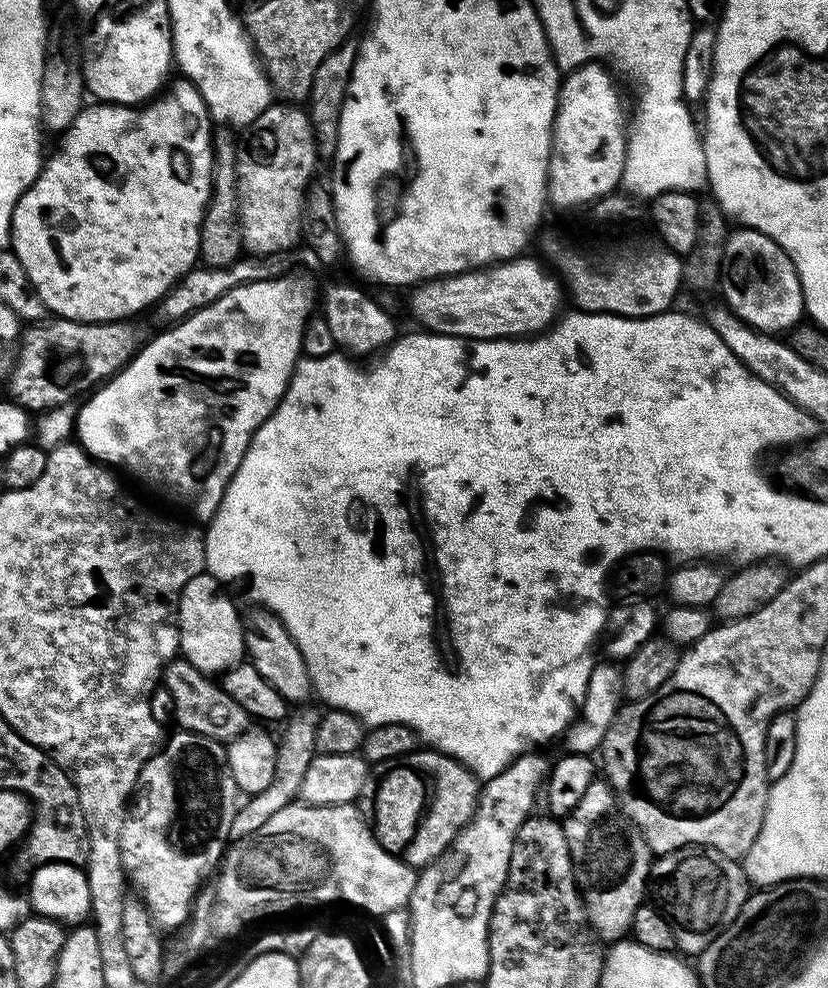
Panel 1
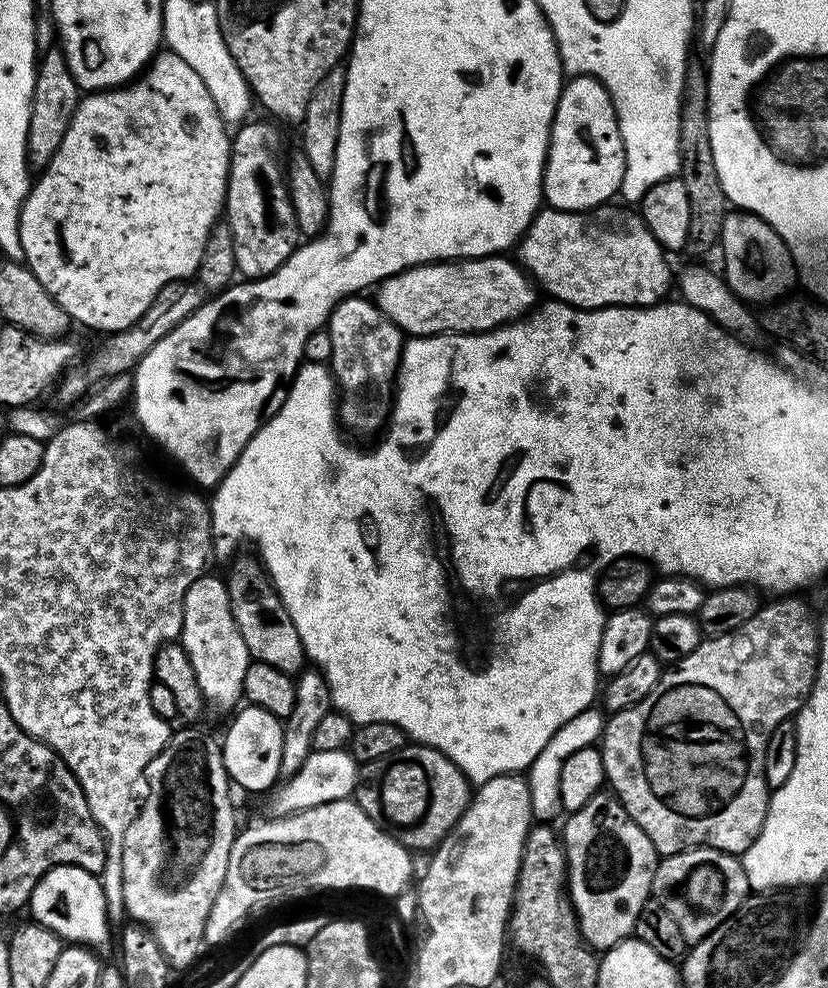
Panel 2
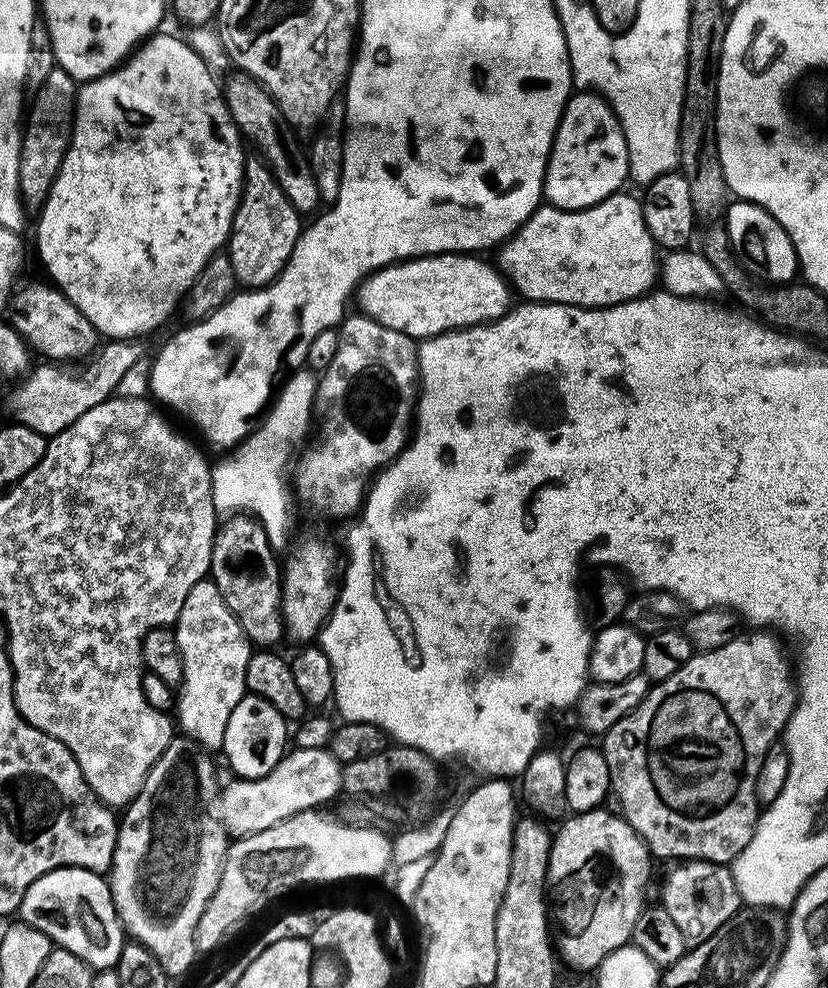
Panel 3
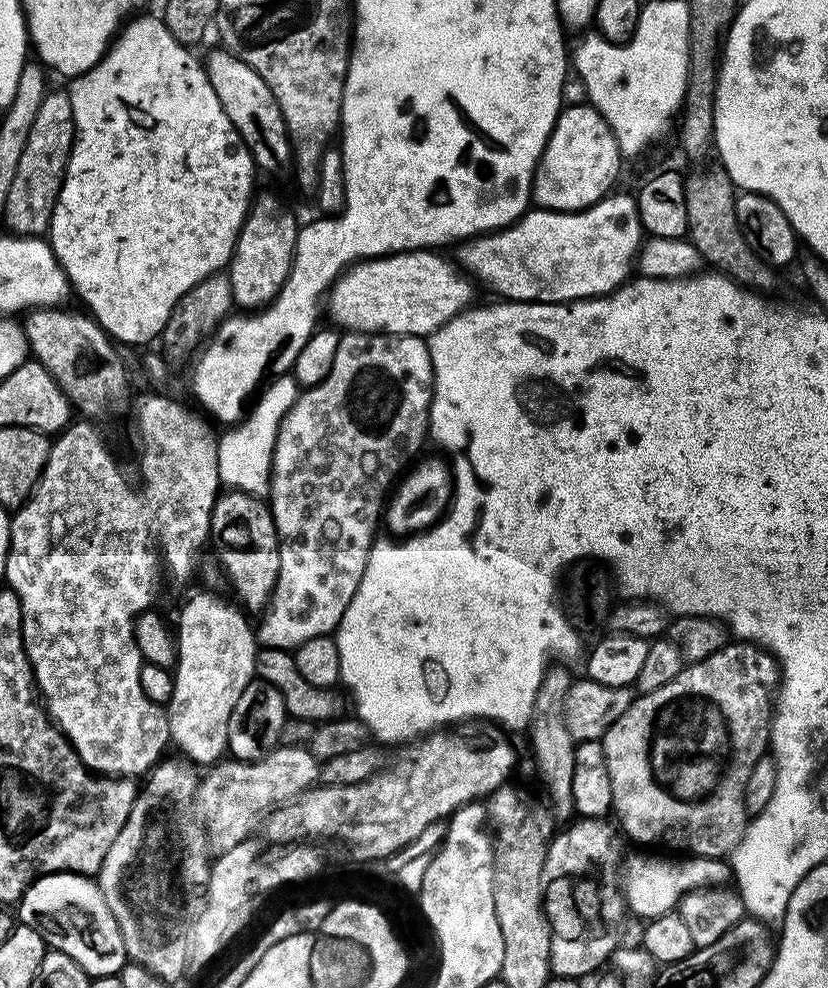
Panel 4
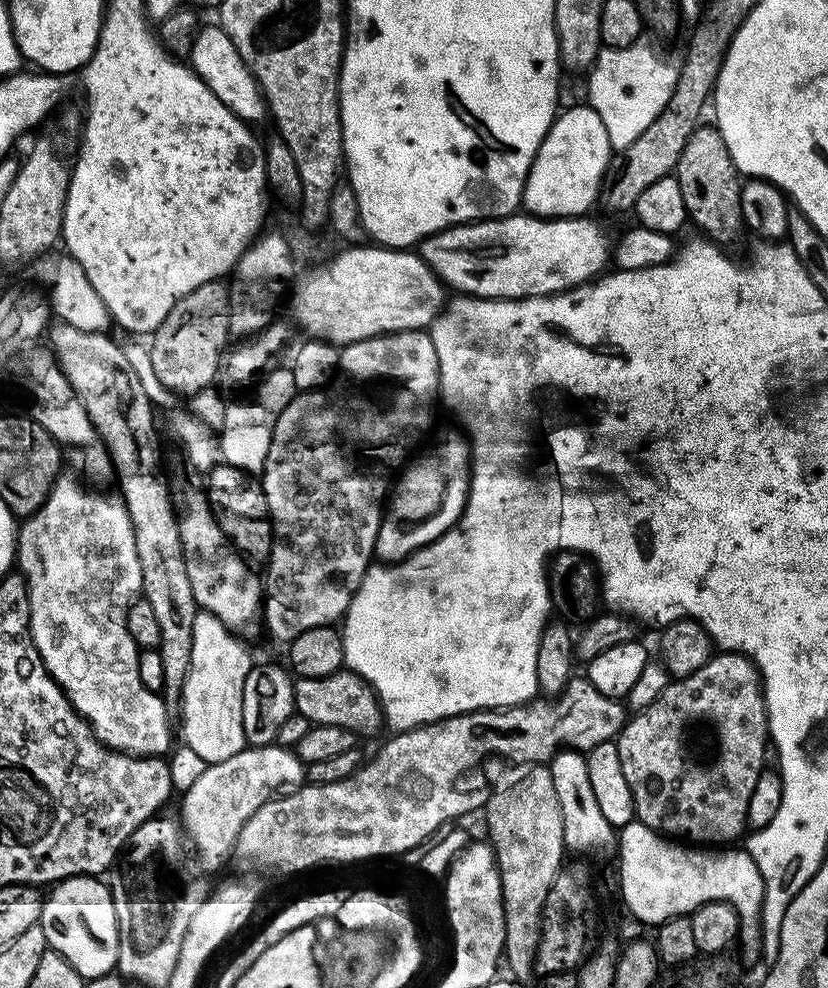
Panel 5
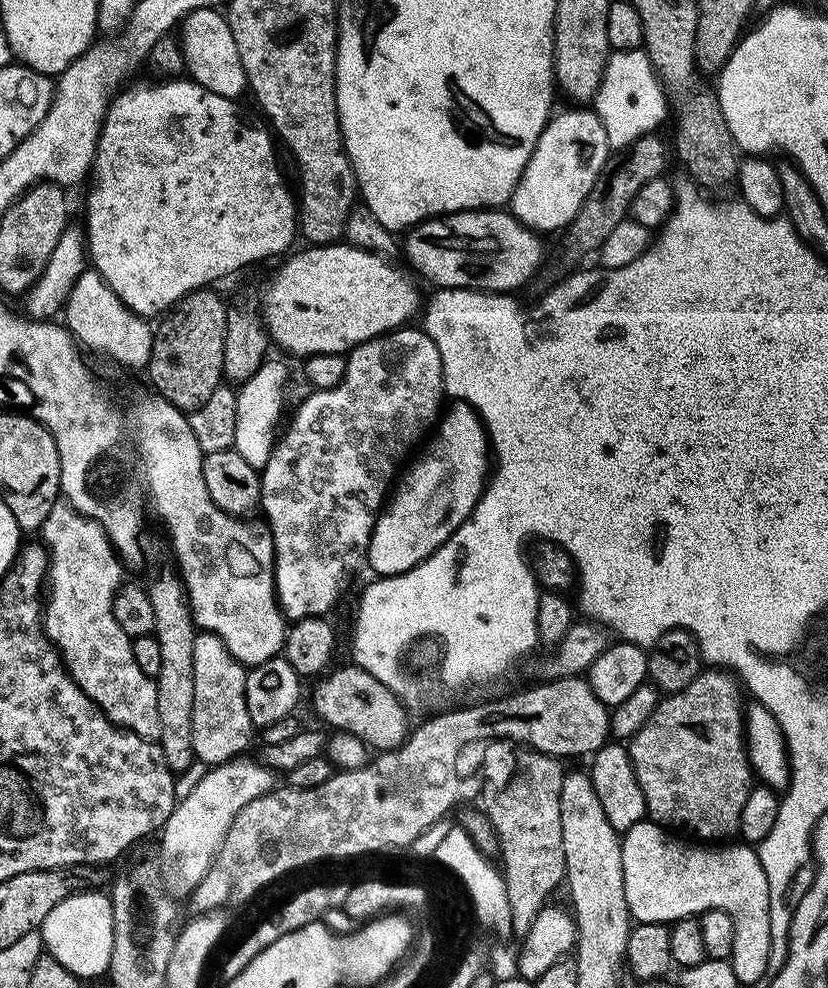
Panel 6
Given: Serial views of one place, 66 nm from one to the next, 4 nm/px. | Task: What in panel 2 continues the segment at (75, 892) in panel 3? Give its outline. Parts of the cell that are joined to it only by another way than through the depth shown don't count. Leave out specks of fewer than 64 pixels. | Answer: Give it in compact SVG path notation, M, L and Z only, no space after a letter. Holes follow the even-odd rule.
M60 864L45 872L32 891L29 910L35 923L49 929L63 941L99 948L98 946L106 945L110 938L112 920L108 915L108 903L99 877L81 867Z

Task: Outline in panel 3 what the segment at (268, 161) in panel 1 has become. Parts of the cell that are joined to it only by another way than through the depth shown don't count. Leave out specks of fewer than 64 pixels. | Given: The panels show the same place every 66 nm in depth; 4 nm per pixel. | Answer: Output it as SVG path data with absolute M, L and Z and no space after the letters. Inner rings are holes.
M249 159L245 163L244 188L240 192L240 201L234 214L232 232L228 236L226 245L226 255L228 255L230 262L234 266L237 285L243 286L248 290L265 288L266 285L275 280L278 273L286 266L286 262L290 258L290 254L294 250L302 231L302 223L300 224L300 220L302 220L301 213L297 212L294 205L288 201L286 194L279 188L278 182L264 160L255 159Z

